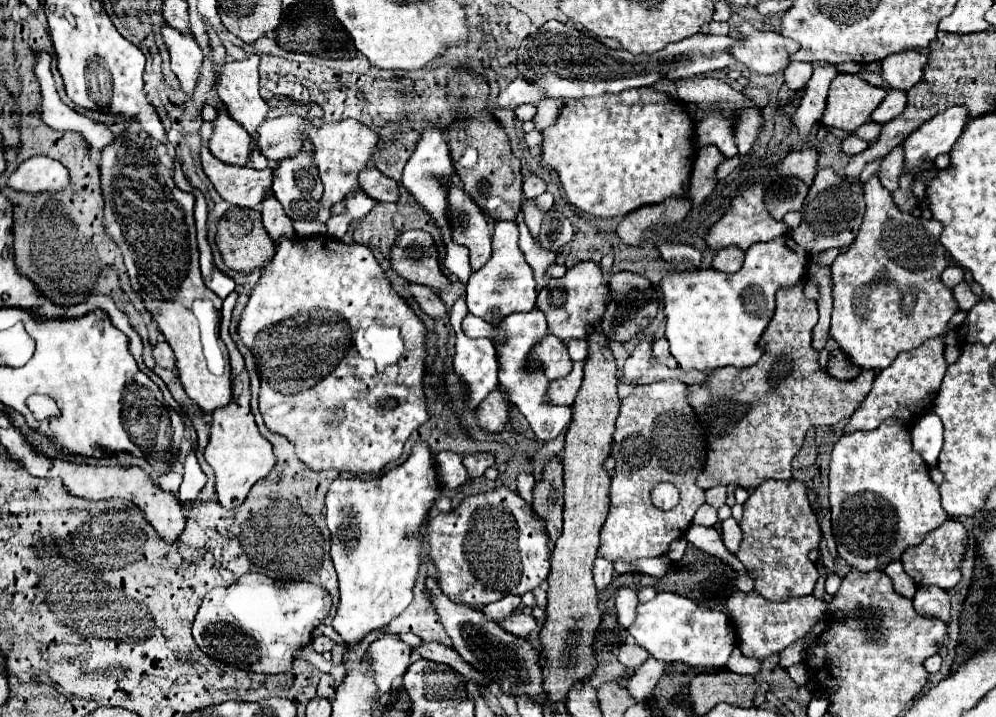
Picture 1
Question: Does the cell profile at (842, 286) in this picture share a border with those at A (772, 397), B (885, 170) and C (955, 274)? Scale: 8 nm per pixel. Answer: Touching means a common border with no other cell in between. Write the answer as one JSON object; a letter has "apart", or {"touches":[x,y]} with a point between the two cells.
{"A":{"touches":[869,368]},"B":{"touches":[882,183]},"C":{"touches":[942,282]}}

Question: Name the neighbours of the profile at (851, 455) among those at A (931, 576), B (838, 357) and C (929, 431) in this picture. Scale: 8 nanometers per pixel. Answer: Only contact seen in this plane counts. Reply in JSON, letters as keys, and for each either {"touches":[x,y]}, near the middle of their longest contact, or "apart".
{"A":{"touches":[923,538]},"B":"apart","C":{"touches":[917,452]}}

